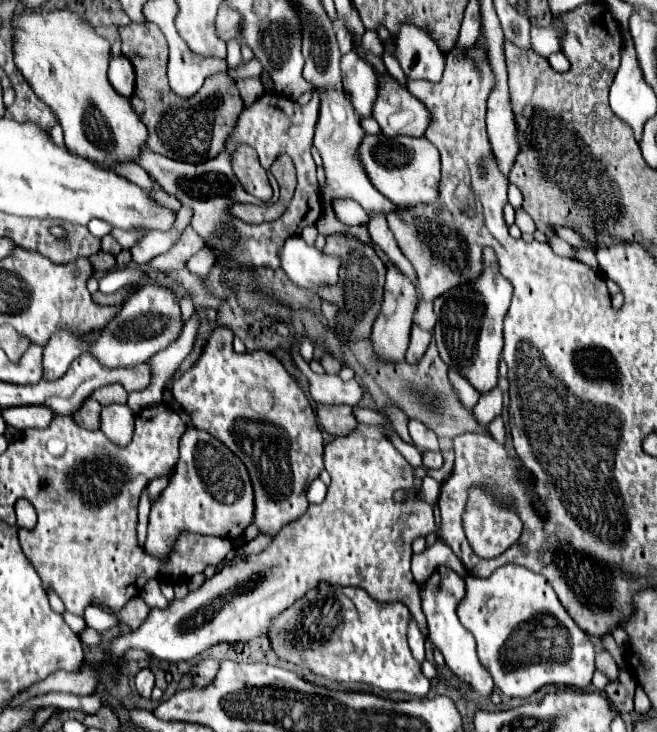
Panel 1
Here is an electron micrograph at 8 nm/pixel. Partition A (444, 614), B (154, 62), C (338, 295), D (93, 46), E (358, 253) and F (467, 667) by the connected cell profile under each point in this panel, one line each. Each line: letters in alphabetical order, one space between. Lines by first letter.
A F
B
C E
D

